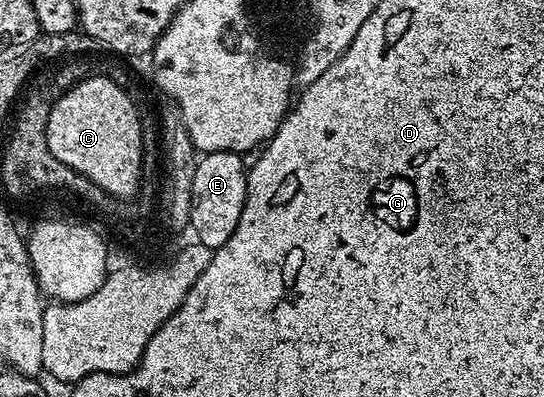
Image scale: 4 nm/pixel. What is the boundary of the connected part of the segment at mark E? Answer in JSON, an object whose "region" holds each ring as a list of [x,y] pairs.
{"region":[[[213,151],[204,153],[195,162],[193,171],[193,203],[191,204],[191,219],[189,229],[195,232],[194,240],[200,245],[209,247],[212,251],[221,247],[221,243],[227,242],[229,235],[237,231],[237,223],[241,223],[241,211],[245,207],[245,195],[247,194],[248,166],[243,165],[244,158],[233,151]]]}

